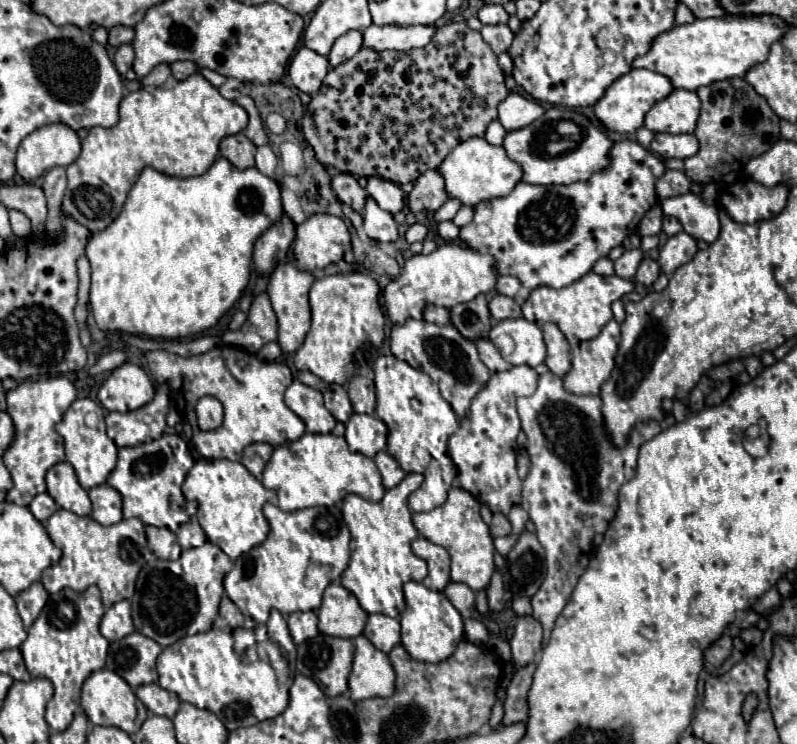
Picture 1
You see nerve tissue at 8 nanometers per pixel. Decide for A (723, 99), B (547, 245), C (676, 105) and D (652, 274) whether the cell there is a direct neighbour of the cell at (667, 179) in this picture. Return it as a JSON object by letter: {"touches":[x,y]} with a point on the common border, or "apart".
{"A":{"touches":[686,176]},"B":{"touches":[656,182]},"C":"apart","D":"apart"}

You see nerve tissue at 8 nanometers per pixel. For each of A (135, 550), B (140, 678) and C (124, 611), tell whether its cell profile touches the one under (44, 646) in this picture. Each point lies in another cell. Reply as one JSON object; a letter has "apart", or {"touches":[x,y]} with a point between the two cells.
{"A":{"touches":[83,591]},"B":{"touches":[107,654]},"C":{"touches":[100,630]}}

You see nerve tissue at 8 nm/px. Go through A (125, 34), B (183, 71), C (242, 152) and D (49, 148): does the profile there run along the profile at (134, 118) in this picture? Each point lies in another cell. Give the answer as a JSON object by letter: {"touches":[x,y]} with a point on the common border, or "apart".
{"A":"apart","B":{"touches":[186,78]},"C":{"touches":[225,137]},"D":{"touches":[78,156]}}

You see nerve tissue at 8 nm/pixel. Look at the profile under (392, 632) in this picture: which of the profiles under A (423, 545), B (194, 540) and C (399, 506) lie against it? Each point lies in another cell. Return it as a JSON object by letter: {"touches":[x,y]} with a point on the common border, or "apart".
{"A":"apart","B":"apart","C":{"touches":[384,614]}}

